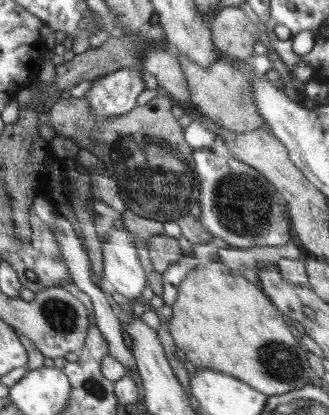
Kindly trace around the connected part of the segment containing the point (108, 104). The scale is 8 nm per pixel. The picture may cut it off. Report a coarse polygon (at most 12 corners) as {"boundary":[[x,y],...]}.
{"boundary":[[138,69],[92,80],[83,99],[96,119],[135,108],[145,86]]}

